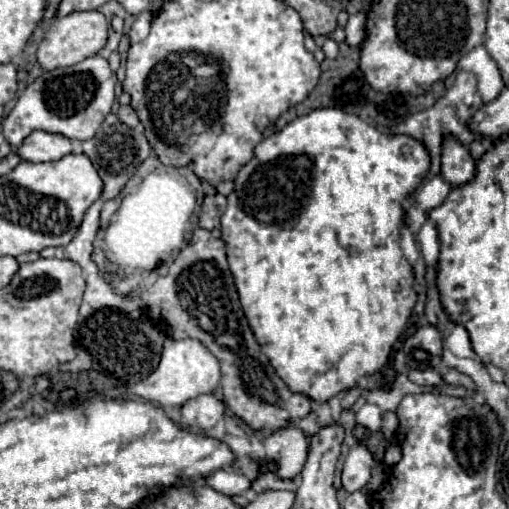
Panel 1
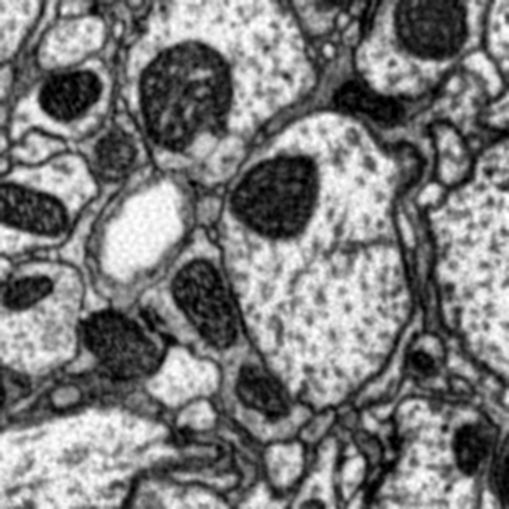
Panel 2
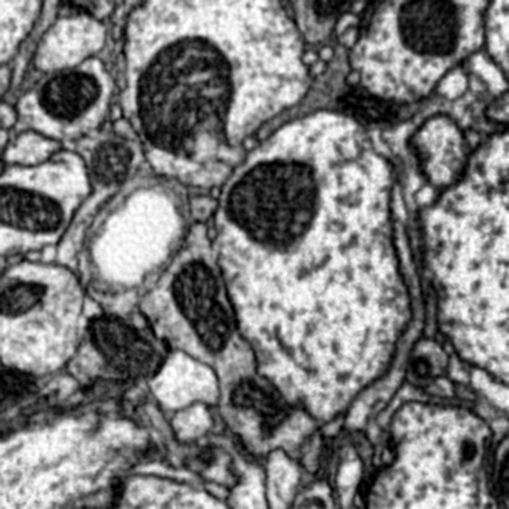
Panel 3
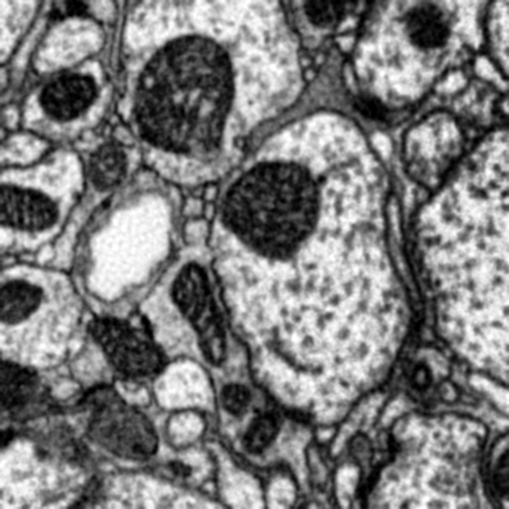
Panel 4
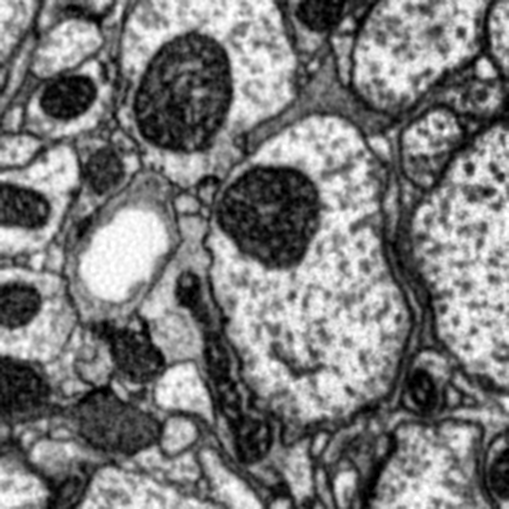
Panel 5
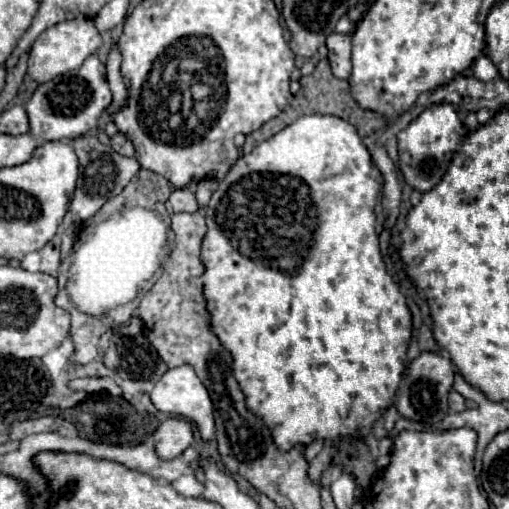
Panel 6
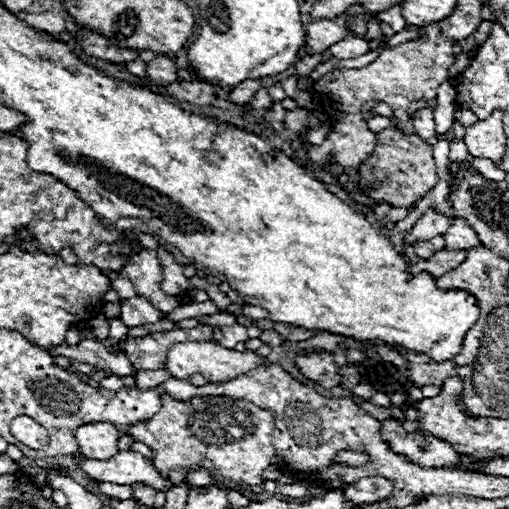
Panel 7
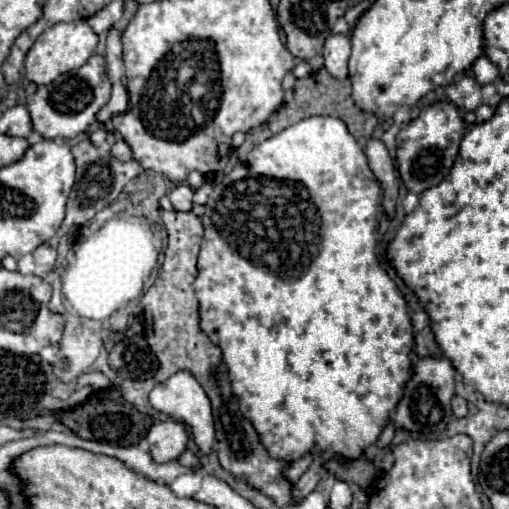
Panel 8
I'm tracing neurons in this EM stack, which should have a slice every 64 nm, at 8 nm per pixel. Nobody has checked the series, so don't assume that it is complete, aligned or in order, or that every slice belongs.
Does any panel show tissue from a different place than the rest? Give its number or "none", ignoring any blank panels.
7

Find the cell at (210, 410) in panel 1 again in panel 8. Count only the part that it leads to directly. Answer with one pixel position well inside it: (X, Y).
(167, 440)

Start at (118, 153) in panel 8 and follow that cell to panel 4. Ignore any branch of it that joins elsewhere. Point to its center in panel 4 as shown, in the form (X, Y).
(122, 135)

